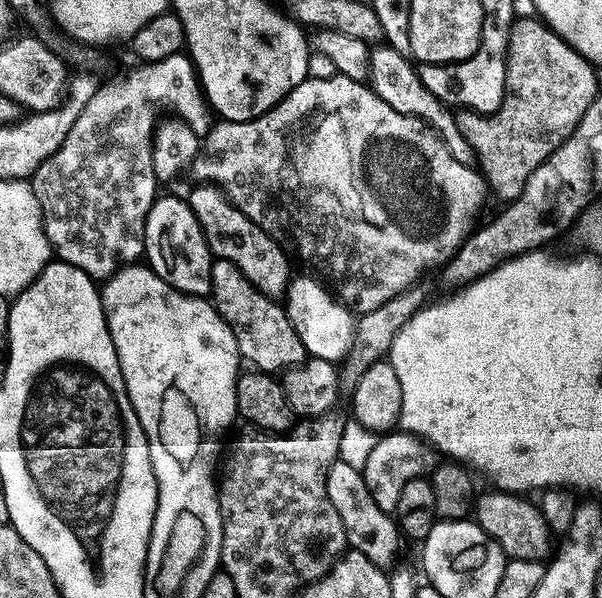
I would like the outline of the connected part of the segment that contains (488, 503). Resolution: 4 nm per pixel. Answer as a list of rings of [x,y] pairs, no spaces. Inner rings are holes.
[[[489,490],[477,497],[474,502],[472,519],[479,524],[500,546],[502,553],[511,560],[540,560],[545,561],[551,555],[550,539],[552,533],[550,527],[546,525],[546,520],[542,516],[541,507],[534,504],[533,499],[517,492],[504,492],[501,490]]]

